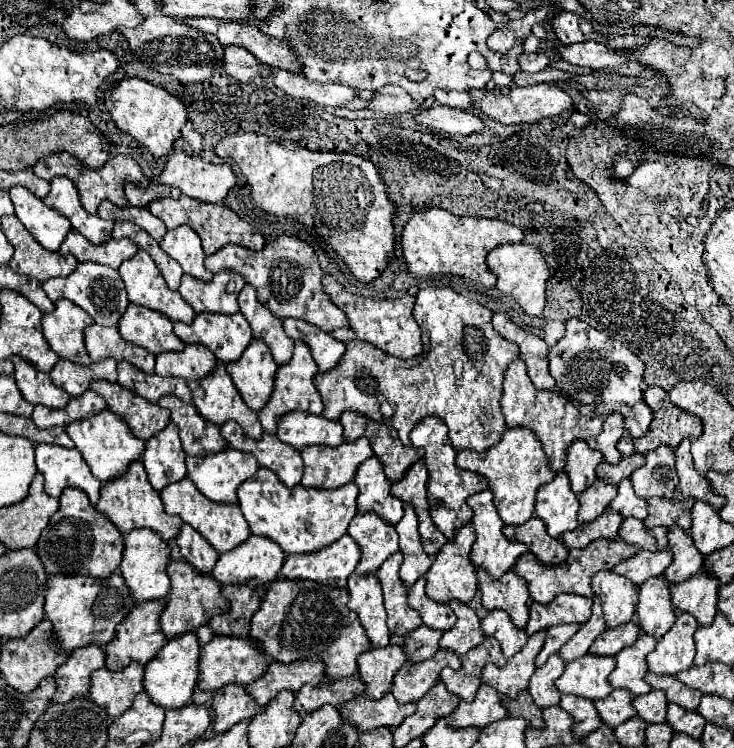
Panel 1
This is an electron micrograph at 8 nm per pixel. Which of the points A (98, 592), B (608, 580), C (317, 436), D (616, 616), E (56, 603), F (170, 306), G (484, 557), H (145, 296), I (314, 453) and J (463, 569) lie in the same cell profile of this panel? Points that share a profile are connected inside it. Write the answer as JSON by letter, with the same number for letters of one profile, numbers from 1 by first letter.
{"A":1,"B":2,"C":3,"D":2,"E":1,"F":4,"G":5,"H":4,"I":6,"J":7}

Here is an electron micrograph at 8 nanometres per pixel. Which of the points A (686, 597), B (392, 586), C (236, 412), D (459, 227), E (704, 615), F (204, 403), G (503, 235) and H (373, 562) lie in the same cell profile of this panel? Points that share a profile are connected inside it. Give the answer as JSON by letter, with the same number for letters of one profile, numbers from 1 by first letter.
{"A":1,"B":2,"C":3,"D":4,"E":1,"F":3,"G":4,"H":5}

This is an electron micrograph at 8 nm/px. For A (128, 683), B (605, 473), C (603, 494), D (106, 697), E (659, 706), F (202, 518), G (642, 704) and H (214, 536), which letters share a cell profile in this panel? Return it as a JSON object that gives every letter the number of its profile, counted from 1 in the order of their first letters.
{"A":1,"B":2,"C":3,"D":1,"E":4,"F":5,"G":4,"H":5}

